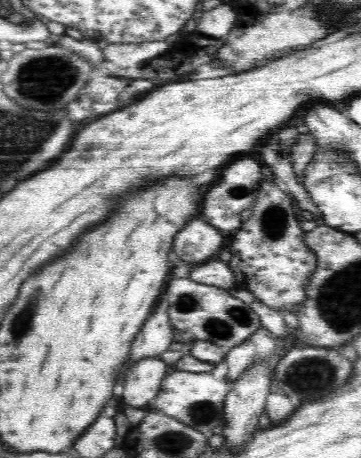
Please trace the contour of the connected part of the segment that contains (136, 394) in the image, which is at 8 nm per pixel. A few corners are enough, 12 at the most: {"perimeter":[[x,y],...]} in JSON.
{"perimeter":[[161,357],[133,363],[117,401],[148,410],[167,374]]}

